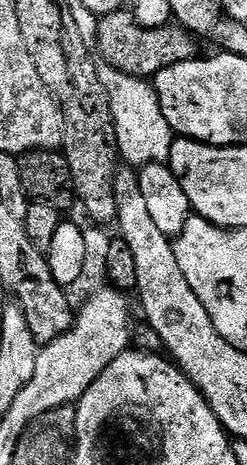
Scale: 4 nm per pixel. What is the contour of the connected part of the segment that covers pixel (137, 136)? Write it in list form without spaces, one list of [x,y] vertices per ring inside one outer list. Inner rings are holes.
[[[101,63],[98,70],[102,86],[105,87],[110,100],[119,157],[134,168],[141,168],[147,164],[167,163],[176,135],[162,114],[161,101],[153,83],[143,77],[126,75],[105,63]]]

